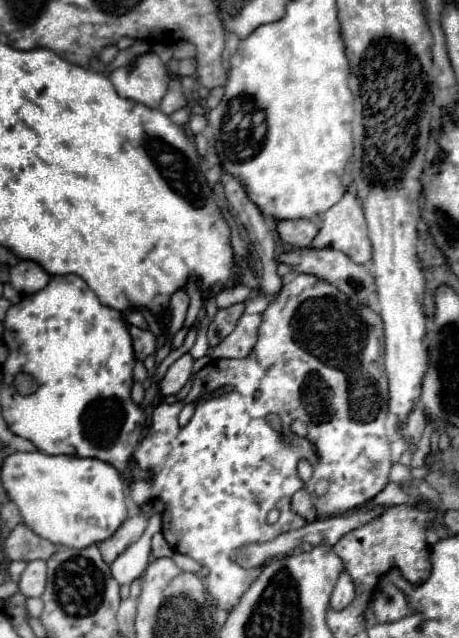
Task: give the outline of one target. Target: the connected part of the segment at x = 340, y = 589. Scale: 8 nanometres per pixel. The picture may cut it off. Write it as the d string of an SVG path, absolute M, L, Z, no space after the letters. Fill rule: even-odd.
M343 572L343 574L339 576L339 580L337 580L337 586L335 586L333 594L331 594L331 604L329 604L329 606L331 606L333 610L343 610L343 608L347 608L347 606L351 604L353 598L355 598L353 582L351 582L349 574Z

